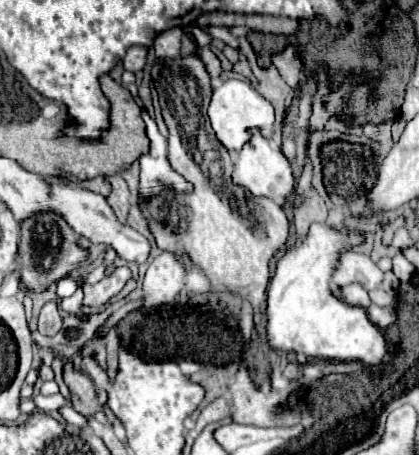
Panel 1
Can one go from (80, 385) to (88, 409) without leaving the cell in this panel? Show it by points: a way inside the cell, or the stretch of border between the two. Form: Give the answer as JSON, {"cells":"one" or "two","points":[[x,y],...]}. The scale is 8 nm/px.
{"cells":"one","points":[[85,397]]}

